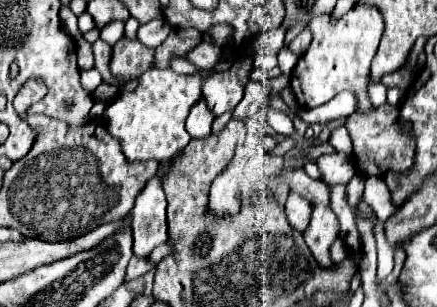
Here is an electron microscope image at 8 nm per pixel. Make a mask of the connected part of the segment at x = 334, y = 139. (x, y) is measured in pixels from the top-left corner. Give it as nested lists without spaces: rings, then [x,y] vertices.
[[[343,126],[331,132],[331,138],[329,138],[329,142],[331,142],[331,146],[333,146],[337,152],[345,152],[347,156],[351,156],[351,154],[353,154],[351,138],[349,138],[349,134],[347,134],[347,130],[345,130]]]

